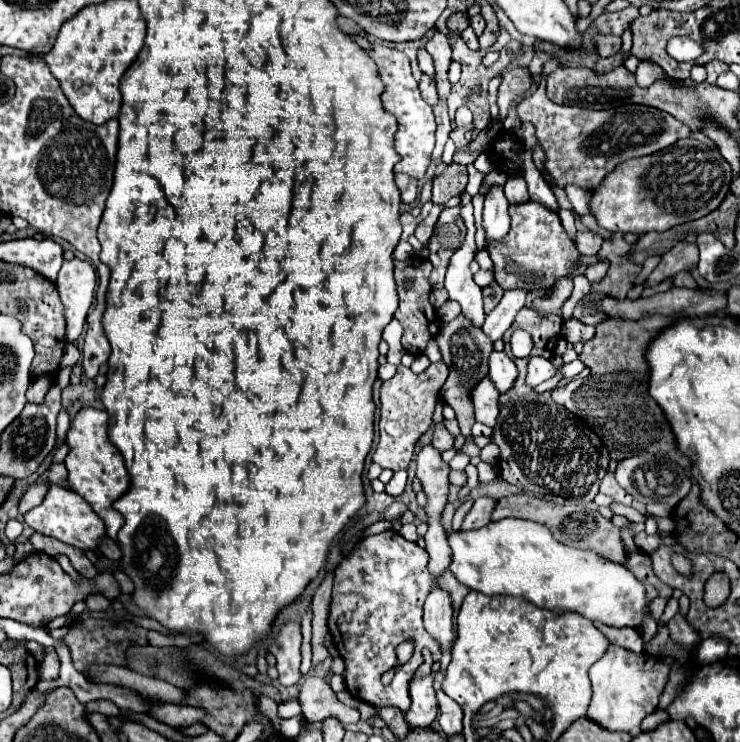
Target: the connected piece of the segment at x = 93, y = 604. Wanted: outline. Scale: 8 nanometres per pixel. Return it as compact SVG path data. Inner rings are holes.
M88 595L88 599L84 603L90 613L100 613L110 607L110 599L106 599L104 595Z

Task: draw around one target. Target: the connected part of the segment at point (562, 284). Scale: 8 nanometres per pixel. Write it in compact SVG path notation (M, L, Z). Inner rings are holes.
M566 275L566 277L560 277L556 279L556 283L548 289L546 295L540 295L532 301L532 309L540 315L548 315L548 313L556 313L558 309L562 309L562 305L572 297L572 279Z

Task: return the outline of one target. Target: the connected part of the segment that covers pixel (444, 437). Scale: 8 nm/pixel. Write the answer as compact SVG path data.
M438 423L438 425L436 425L432 445L434 445L440 453L446 451L446 449L452 449L452 445L454 445L454 437L448 433L448 429L444 427L444 423Z

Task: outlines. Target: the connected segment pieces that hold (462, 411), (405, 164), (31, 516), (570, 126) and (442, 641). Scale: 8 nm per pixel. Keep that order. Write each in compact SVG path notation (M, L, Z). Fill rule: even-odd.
M460 315L442 327L436 341L438 341L440 353L444 357L444 363L450 369L450 375L440 393L444 393L444 401L456 411L460 433L464 437L470 437L470 429L474 425L474 409L472 409L468 393L470 393L472 385L476 385L488 373L488 353L492 351L492 341L482 333L482 329L468 325L468 321L464 321L464 317L460 317Z
M372 43L368 49L368 57L376 63L378 67L378 77L384 83L382 91L382 105L386 113L394 115L398 119L398 131L394 135L394 149L400 155L400 161L394 167L394 173L406 173L414 179L422 179L428 165L430 165L430 153L434 149L434 131L436 131L436 119L432 105L428 105L418 89L416 79L412 77L410 71L410 59L384 43Z
M50 485L44 501L38 507L30 509L24 515L24 519L34 531L38 531L42 535L56 537L56 539L60 539L72 547L78 547L78 549L94 549L96 541L106 533L104 523L92 511L92 507L80 495L76 495L74 491L70 491L62 485Z
M558 59L546 61L542 67L540 87L516 107L520 121L530 121L536 127L538 145L546 153L544 173L550 175L554 187L576 185L584 191L590 191L616 165L634 157L652 155L690 135L690 129L684 123L648 105L628 103L626 107L620 109L596 111L596 109L584 109L576 105L568 107L568 105L552 103L546 95L546 77L556 67L560 67Z
M432 589L424 603L424 627L432 635L432 639L440 645L440 649L452 649L456 641L454 625L452 625L452 607L450 597L442 589Z

